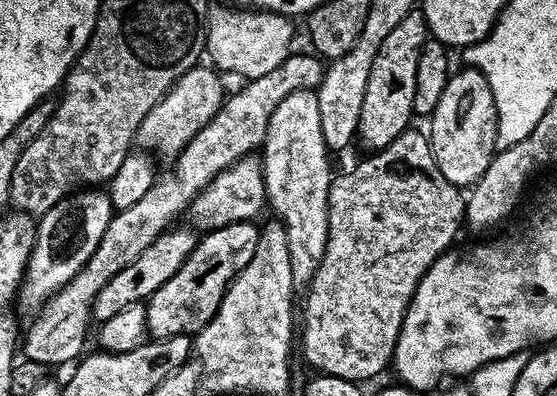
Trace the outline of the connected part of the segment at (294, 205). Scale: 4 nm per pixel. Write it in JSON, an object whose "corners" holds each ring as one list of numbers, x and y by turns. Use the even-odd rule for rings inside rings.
{"corners":[[296,89,275,107,267,123,267,135,263,146,265,171,265,195,268,208,274,209,276,220,287,231,287,251,291,255,291,279,294,286,308,286,310,279,319,271,323,251,327,251,327,227,329,226,329,173,330,154,325,148,323,127,319,124,319,103,312,89]]}

